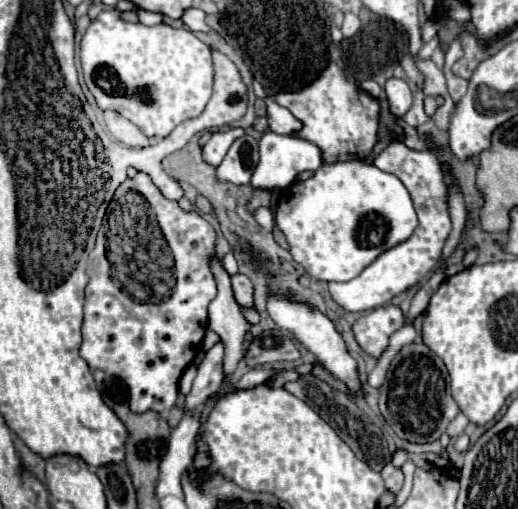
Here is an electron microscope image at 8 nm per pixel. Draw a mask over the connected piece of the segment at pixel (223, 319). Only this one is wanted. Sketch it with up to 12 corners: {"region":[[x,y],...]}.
{"region":[[209,260],[217,296],[209,304],[209,328],[225,346],[225,374],[243,358],[251,324],[239,312],[229,274]]}

